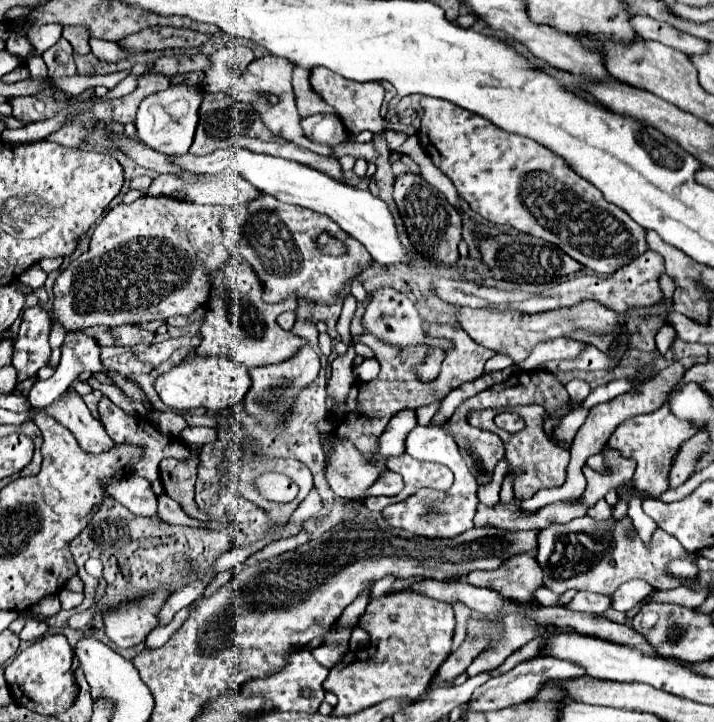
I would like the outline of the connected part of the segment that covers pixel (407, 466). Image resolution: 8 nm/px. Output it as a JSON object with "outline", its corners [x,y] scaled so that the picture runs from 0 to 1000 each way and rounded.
{"outline":[[[567,629],[545,634],[542,637],[542,648],[548,654],[556,654],[564,659],[564,679],[553,687],[531,687],[531,690],[511,690],[511,701],[517,706],[534,709],[539,701],[567,693],[573,687],[578,687],[584,679],[590,676],[604,676],[604,679],[629,679],[634,670],[634,654],[629,654],[629,648],[609,643],[609,640],[587,640],[578,637]]]}

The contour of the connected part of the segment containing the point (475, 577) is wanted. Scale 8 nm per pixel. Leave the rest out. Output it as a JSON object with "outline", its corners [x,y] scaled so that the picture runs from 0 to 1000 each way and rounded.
{"outline":[[[724,767],[707,776],[696,789],[657,792],[654,806],[674,814],[690,814],[704,828],[732,834],[746,831],[749,817],[758,812],[758,787],[741,767]]]}

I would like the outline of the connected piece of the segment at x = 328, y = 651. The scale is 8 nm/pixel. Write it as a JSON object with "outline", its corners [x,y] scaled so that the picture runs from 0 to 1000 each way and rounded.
{"outline":[[[447,895],[447,898],[441,898],[441,914],[447,920],[452,920],[455,925],[464,925],[466,920],[472,920],[475,911],[478,911],[478,906],[466,895]]]}

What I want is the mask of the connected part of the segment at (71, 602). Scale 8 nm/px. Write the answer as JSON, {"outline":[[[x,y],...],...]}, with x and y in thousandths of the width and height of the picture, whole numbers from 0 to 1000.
{"outline":[[[85,817],[83,831],[85,831],[88,845],[102,845],[116,834],[116,823],[113,820],[99,820],[99,817]]]}

